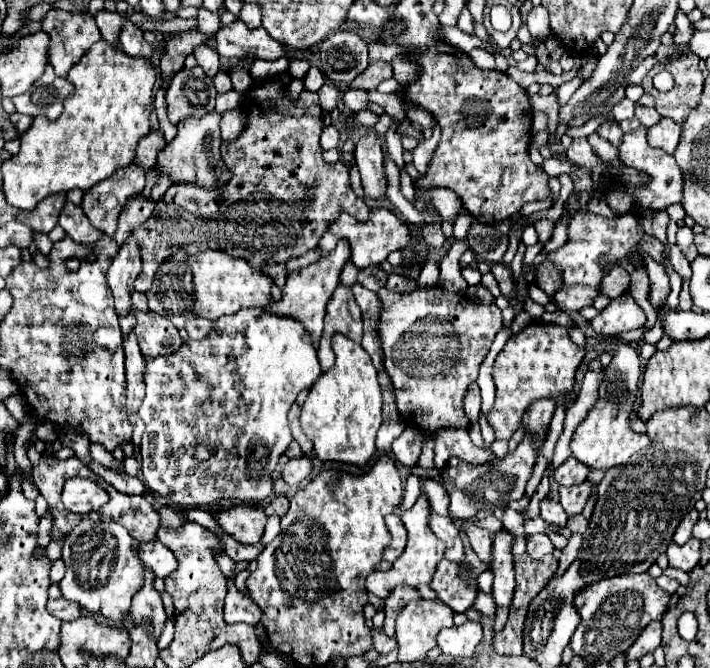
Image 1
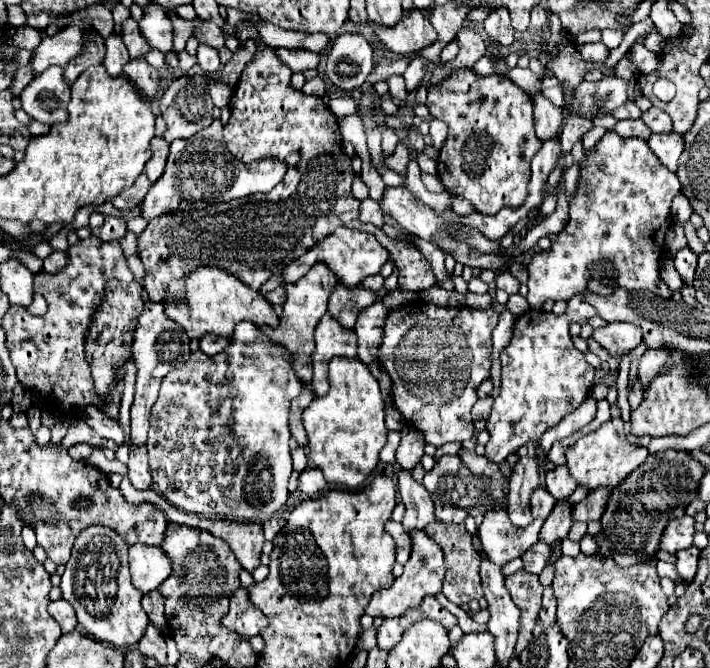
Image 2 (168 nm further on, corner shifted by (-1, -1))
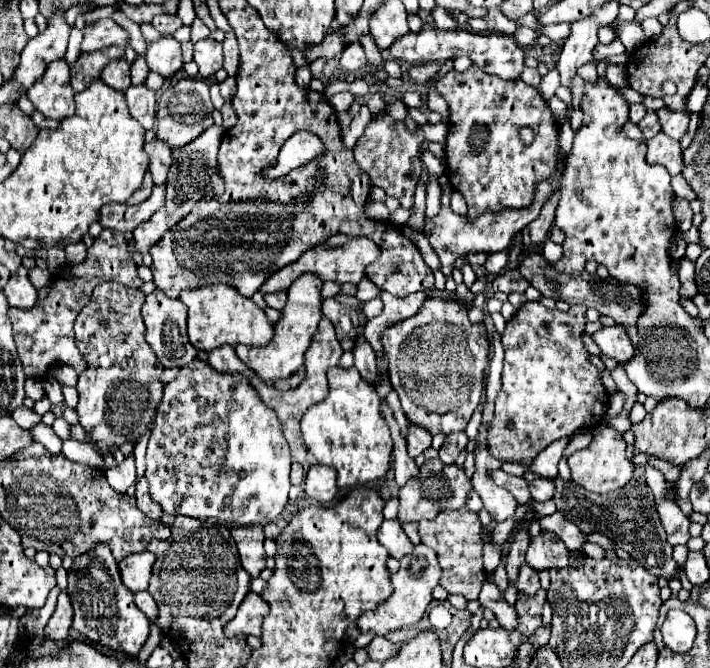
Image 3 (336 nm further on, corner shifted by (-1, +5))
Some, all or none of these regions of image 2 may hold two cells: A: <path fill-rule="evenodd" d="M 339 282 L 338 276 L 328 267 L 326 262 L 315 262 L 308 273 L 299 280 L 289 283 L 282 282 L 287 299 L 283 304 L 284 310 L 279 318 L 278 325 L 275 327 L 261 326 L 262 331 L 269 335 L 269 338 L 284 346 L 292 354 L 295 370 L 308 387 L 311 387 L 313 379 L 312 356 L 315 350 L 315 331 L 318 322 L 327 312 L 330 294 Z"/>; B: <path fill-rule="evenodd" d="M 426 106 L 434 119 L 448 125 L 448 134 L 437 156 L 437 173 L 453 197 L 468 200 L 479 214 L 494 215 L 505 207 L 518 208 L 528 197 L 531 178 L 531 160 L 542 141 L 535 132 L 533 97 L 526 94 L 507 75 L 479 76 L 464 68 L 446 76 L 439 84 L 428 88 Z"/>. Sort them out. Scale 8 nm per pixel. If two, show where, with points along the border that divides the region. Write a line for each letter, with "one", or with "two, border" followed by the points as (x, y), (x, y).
A: one
B: one

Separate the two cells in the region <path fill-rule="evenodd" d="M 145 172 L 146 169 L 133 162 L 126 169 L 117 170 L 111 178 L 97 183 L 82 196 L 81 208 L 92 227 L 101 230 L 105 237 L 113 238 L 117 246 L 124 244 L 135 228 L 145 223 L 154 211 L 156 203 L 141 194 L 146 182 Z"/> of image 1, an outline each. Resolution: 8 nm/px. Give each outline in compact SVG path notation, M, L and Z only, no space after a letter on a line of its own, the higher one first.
M133 162L83 194L81 208L92 227L101 230L105 237L115 236L118 217L125 204L143 193L145 172L146 169Z
M137 195L137 197L132 197L127 201L118 217L115 236L112 237L117 246L124 244L128 237L132 236L135 228L149 219L155 205L156 203L151 198L146 198L143 195Z

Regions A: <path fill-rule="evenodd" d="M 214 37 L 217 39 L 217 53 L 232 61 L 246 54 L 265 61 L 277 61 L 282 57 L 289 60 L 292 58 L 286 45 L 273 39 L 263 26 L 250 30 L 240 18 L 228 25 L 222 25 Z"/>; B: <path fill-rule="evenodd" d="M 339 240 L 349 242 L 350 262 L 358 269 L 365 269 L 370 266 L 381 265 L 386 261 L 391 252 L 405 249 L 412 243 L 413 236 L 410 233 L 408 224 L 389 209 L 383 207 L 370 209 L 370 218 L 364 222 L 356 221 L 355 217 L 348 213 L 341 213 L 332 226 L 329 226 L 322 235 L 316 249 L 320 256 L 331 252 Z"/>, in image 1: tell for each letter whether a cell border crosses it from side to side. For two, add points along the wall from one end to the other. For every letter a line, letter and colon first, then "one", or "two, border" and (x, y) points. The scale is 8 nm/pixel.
A: one
B: one

